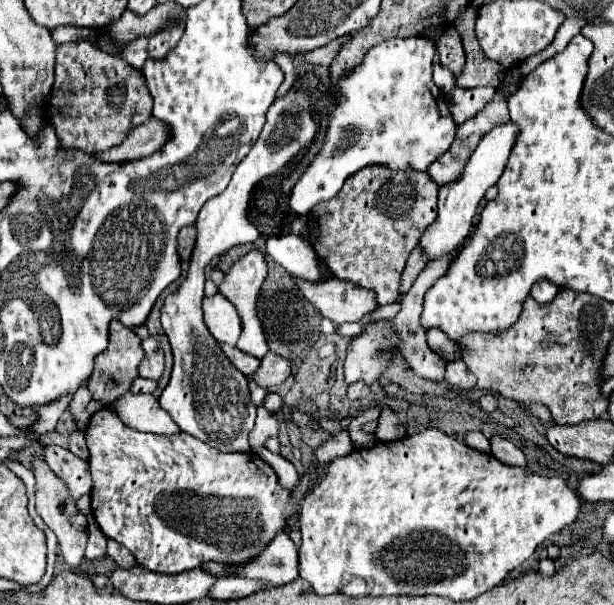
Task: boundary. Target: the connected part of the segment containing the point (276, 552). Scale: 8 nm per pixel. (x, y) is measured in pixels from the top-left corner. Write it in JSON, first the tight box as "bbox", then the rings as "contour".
{"bbox":[203,533,299,585],"contour":[[[279,533],[273,543],[267,545],[263,555],[253,559],[243,567],[219,567],[219,563],[207,563],[203,567],[211,571],[211,575],[241,575],[247,579],[261,579],[269,585],[283,585],[293,581],[299,575],[299,559],[297,549],[287,533]]]}

